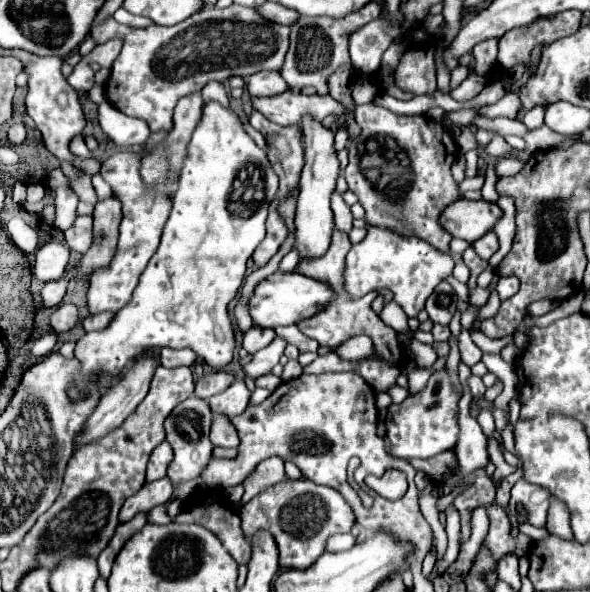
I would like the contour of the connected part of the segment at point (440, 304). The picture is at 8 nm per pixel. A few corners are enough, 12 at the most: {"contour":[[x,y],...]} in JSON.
{"contour":[[440,282],[426,300],[432,322],[448,324],[456,312],[456,294]]}

